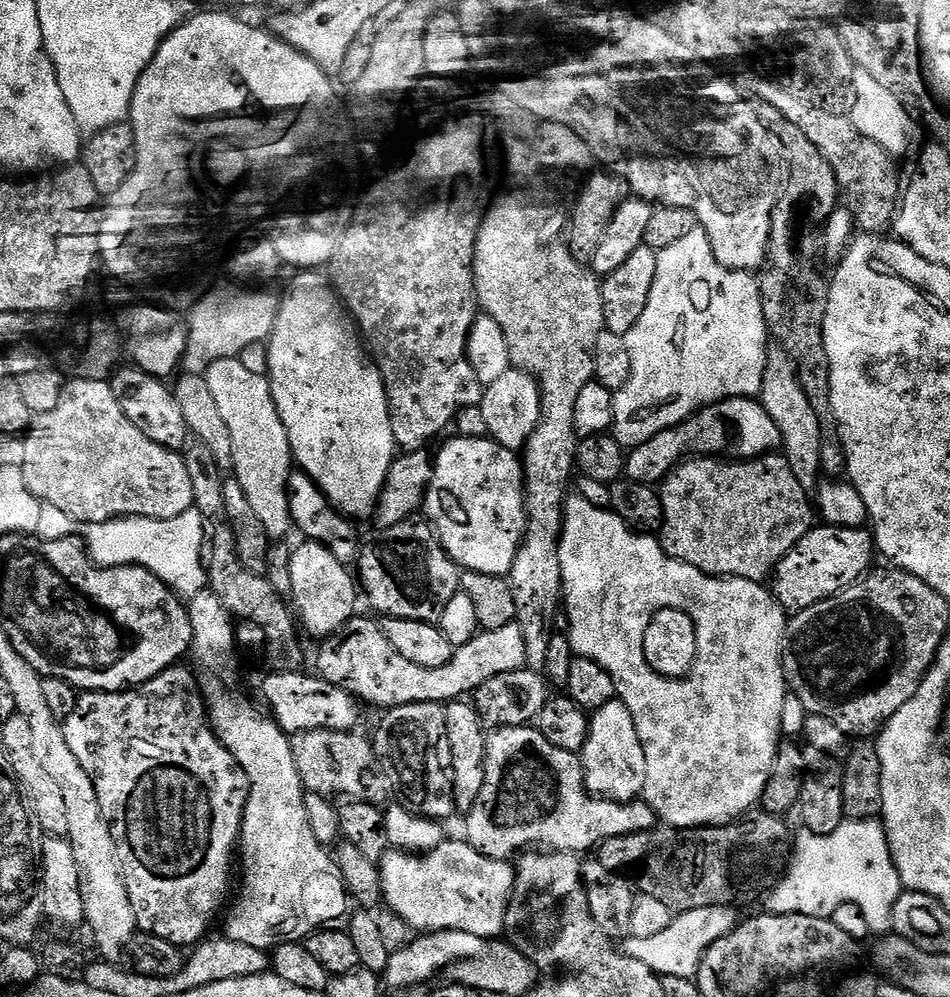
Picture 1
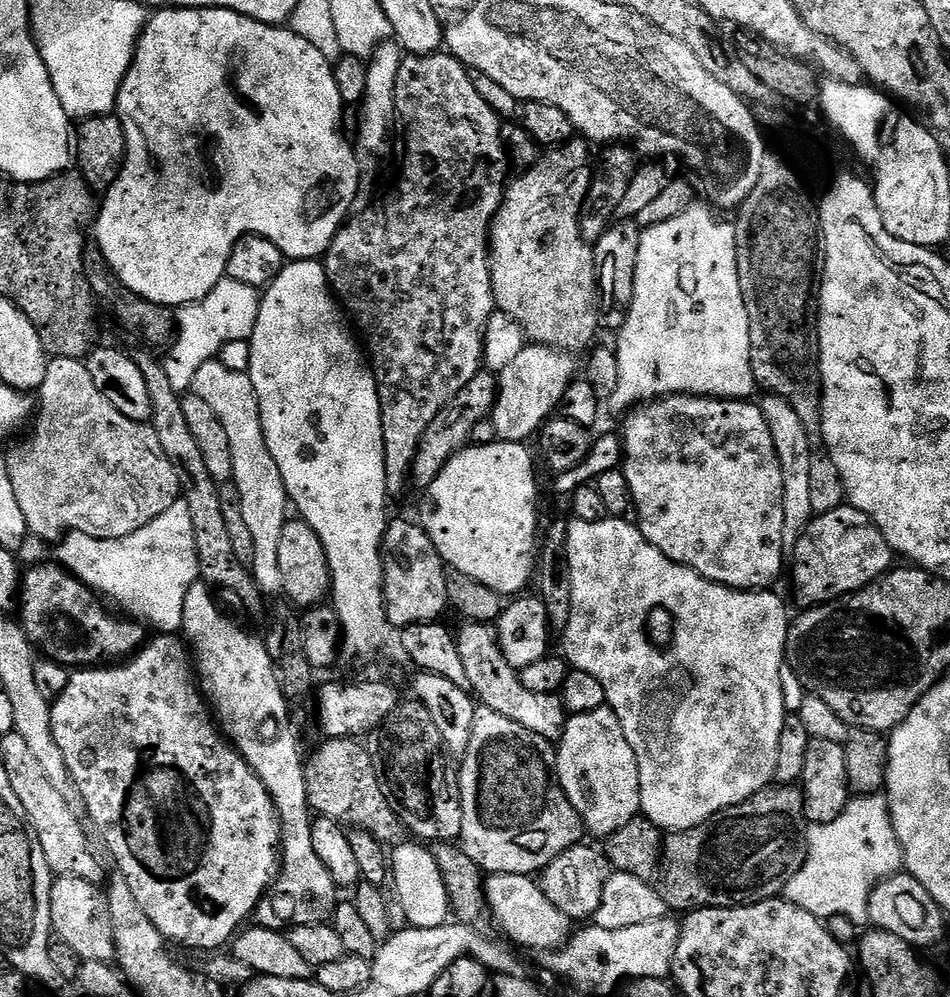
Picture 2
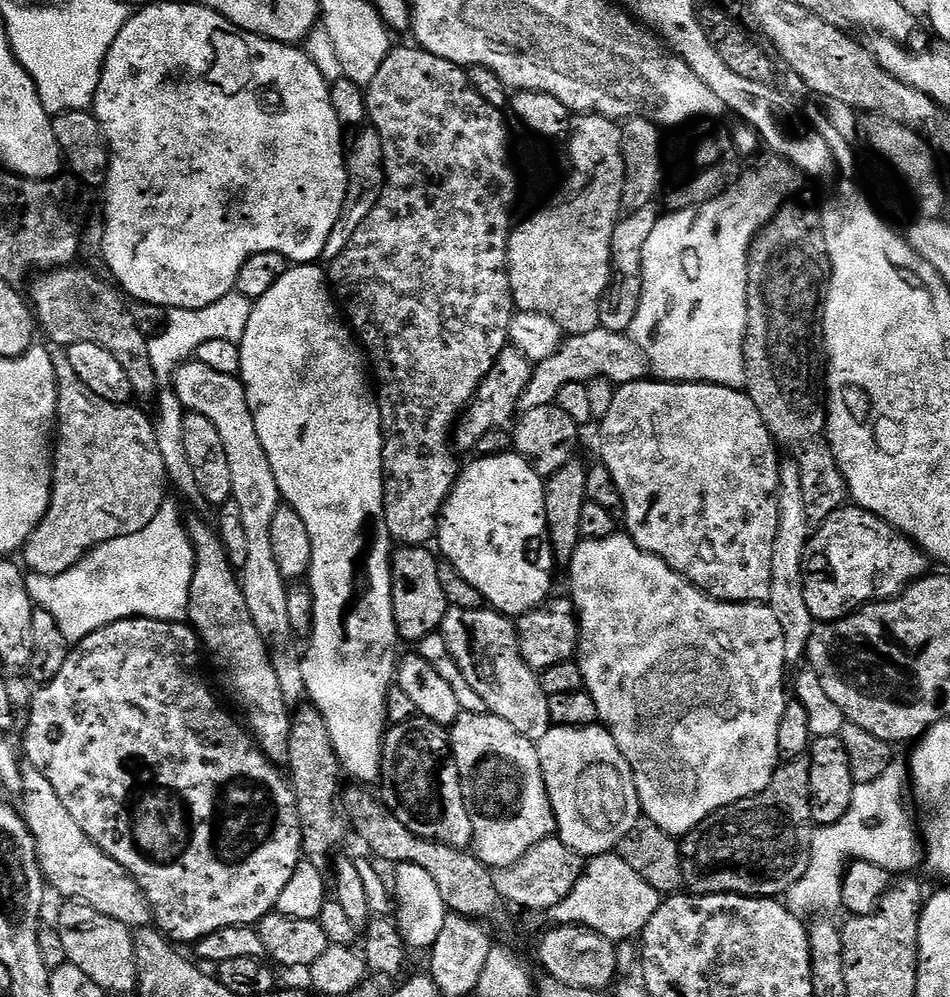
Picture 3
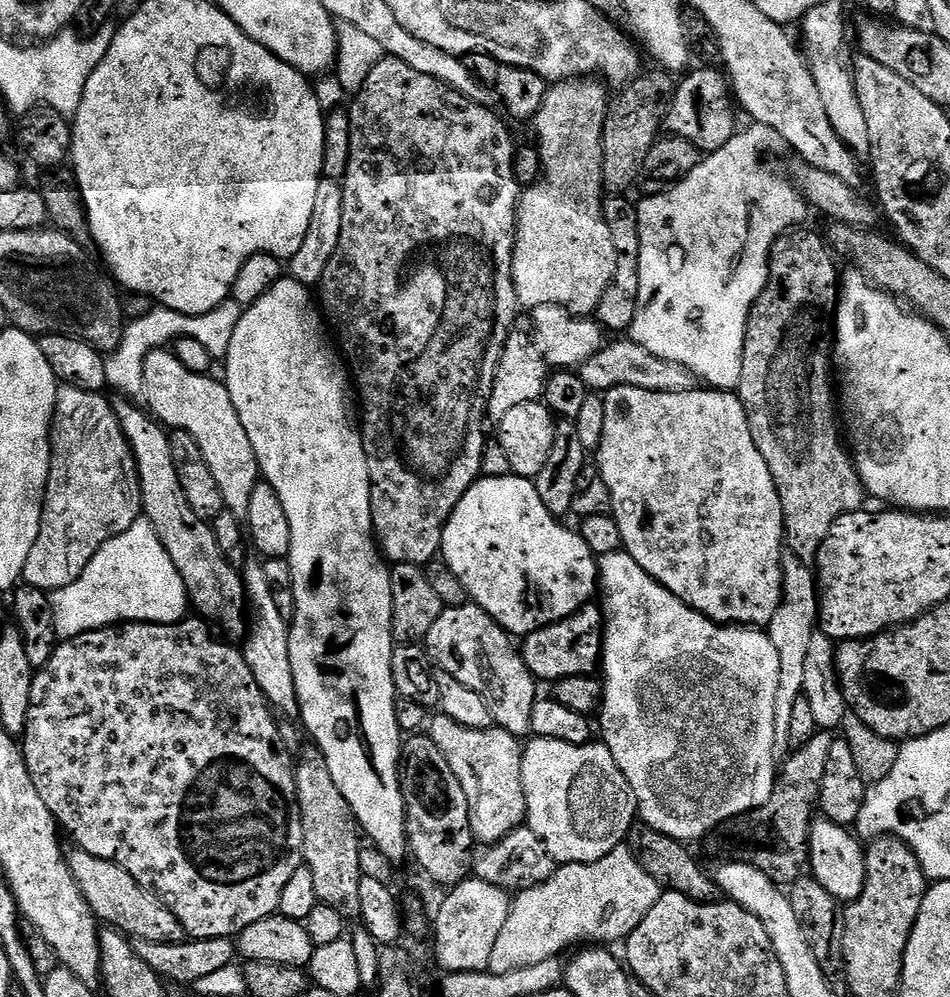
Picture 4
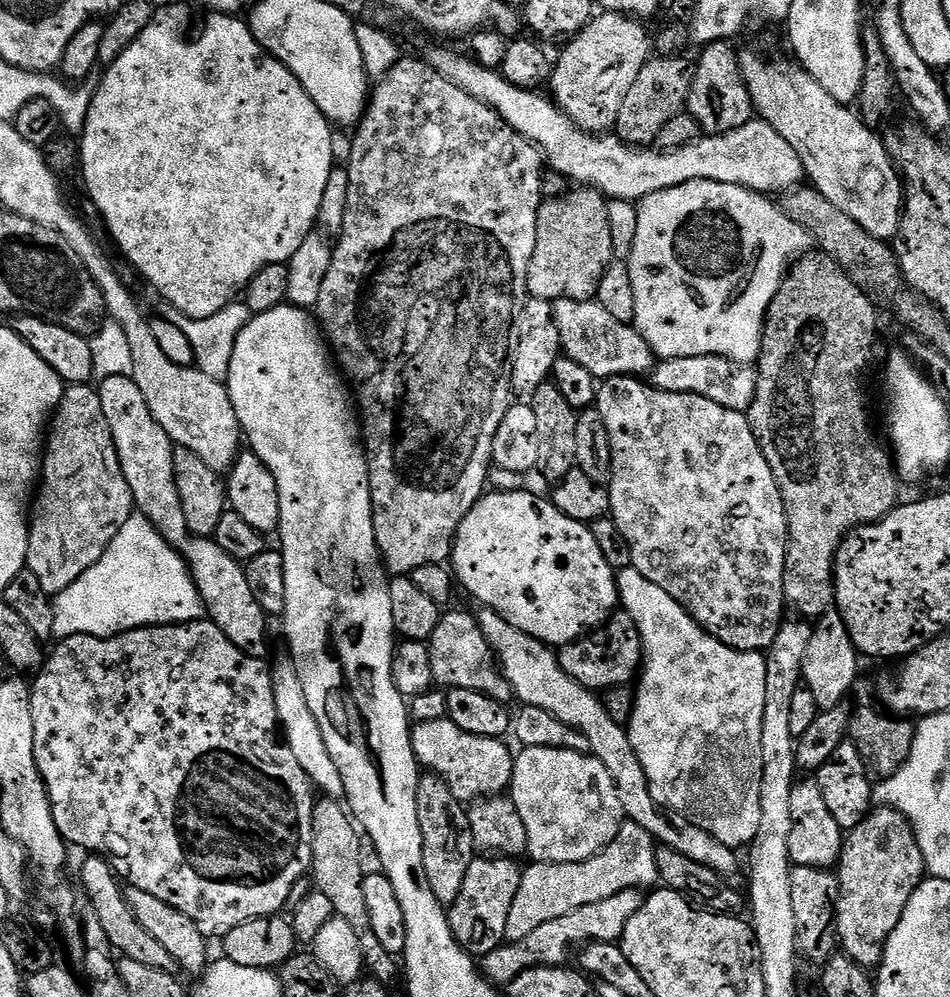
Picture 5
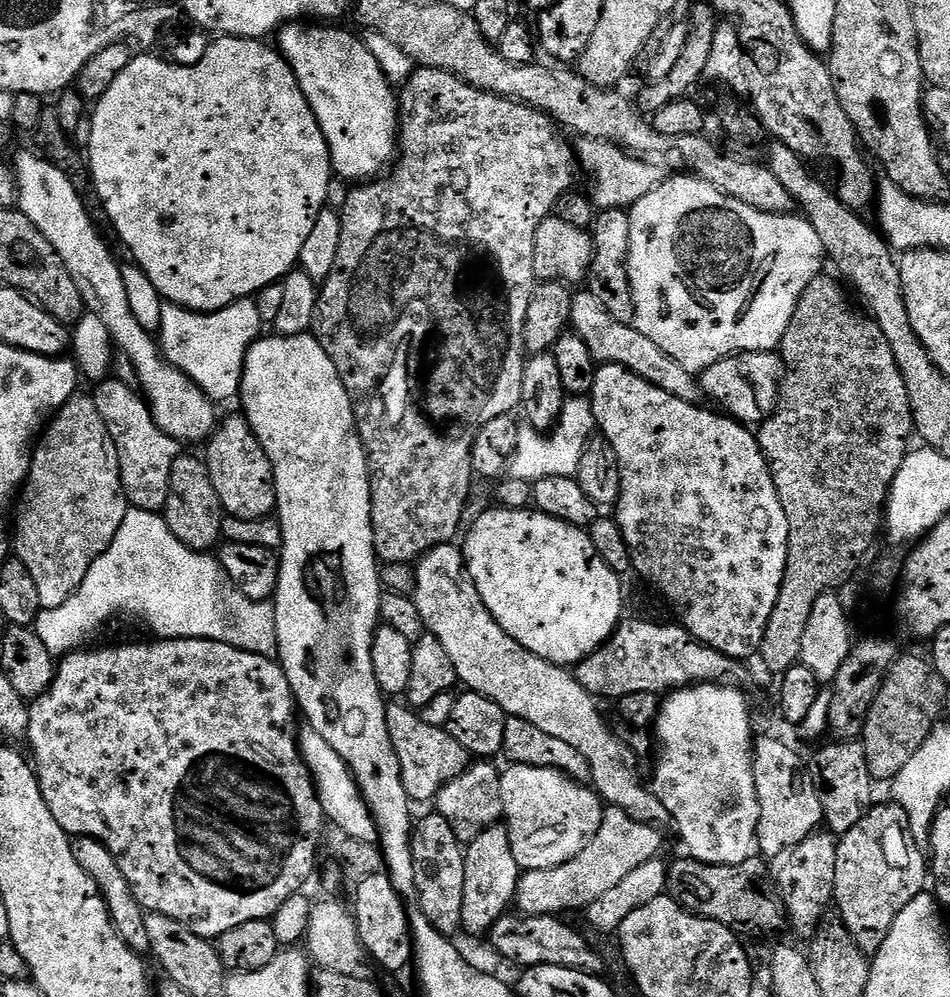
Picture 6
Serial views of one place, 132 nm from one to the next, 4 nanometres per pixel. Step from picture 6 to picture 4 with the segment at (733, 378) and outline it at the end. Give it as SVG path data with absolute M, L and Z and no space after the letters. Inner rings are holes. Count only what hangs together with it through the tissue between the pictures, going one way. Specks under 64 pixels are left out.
M616 338L605 343L594 358L580 365L578 375L589 390L603 394L618 386L634 386L638 390L654 390L655 392L689 392L697 387L696 375L686 366L678 366L678 362L666 362L658 358L658 354L650 354L642 346L635 344L631 338Z

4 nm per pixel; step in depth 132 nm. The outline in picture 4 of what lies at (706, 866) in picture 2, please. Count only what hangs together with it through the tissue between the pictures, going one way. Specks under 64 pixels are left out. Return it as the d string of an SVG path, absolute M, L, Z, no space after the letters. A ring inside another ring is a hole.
M816 731L806 746L795 749L785 764L783 761L770 802L748 813L746 818L718 825L711 833L710 841L721 861L740 860L762 870L762 874L781 886L791 885L792 881L800 879L808 864L808 834L818 808L822 774L826 774L826 761L830 758L833 739L831 731Z

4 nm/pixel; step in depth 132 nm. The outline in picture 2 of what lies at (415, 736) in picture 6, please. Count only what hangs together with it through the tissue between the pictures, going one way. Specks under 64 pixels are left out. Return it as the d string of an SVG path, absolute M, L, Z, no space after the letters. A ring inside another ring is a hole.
M477 707L470 746L458 760L462 802L459 843L485 873L535 877L554 858L581 843L580 835L586 832L584 821L550 771L555 762L553 741L530 734L526 726L510 722L494 710Z

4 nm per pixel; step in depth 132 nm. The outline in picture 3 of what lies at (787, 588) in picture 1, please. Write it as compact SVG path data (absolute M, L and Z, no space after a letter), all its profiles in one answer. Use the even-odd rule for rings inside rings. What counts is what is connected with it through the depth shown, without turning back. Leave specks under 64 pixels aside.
M845 506L809 535L804 551L804 593L813 621L841 620L878 600L893 600L929 575L930 560L899 530L859 506Z

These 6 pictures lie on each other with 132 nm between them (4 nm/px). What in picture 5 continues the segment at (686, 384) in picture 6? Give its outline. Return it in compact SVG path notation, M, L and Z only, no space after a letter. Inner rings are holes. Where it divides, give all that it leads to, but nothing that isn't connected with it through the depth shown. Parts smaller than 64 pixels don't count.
M595 298L554 300L552 309L563 355L578 362L578 366L583 366L585 370L590 370L590 374L596 377L597 381L603 382L612 376L640 378L651 373L657 363L658 357L646 342L646 338L642 338L632 324L618 322L618 318L613 318Z

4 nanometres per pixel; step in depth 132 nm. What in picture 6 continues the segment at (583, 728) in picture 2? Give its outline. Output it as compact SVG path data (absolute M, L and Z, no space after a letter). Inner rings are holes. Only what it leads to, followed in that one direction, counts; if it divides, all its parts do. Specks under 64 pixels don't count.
M508 764L500 773L500 781L502 782L502 806L504 807L503 823L508 830L514 858L524 872L546 870L570 862L578 854L582 854L582 850L594 838L594 834L598 834L598 826L602 826L606 805L598 793L587 783L574 780L556 768Z

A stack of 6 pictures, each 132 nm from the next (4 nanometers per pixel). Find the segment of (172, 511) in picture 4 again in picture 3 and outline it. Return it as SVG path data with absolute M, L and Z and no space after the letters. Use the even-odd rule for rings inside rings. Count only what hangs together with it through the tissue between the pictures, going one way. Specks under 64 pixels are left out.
M192 519L187 521L186 527L196 555L196 565L190 582L187 623L199 634L203 651L207 659L208 656L212 659L225 690L244 711L243 719L246 724L248 719L247 727L256 745L267 754L273 764L287 765L292 718L290 707L284 701L280 676L268 657L269 647L258 634L254 618L250 618L250 606L246 606L241 577L228 560L219 531L213 525L211 528L207 519Z

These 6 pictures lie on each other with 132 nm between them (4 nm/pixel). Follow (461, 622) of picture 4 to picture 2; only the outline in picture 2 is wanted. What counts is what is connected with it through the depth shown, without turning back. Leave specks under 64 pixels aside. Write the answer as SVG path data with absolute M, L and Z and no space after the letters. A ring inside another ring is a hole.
M464 622L455 633L458 654L462 654L462 667L466 670L466 678L470 678L470 689L475 699L483 707L502 714L502 718L510 718L510 722L518 722L518 726L526 726L530 734L538 734L547 740L558 742L564 733L569 715L564 711L559 695L534 694L522 686L517 669L506 662L496 640L495 631L487 624Z

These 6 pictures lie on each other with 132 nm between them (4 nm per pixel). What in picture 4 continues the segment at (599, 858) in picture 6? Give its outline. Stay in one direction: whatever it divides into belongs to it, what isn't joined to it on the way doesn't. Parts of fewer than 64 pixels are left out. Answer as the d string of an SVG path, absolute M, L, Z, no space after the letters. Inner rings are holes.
M627 846L610 850L610 854L606 854L606 858L602 858L598 862L590 862L589 864L561 864L553 871L552 875L549 876L547 880L543 880L540 884L536 884L532 888L525 888L515 893L510 914L506 918L504 925L502 925L502 931L498 934L494 951L490 953L488 971L494 974L506 974L510 970L522 970L522 966L532 966L534 962L544 962L559 957L561 955L560 951L562 951L567 944L574 943L575 940L584 940L580 942L608 942L604 940L627 941L630 933L638 926L638 922L642 922L642 918L646 918L646 914L650 914L650 906L654 906L654 902L658 902L660 895L662 895L660 883L654 878L650 878L650 874L646 874L644 867L638 863L636 856Z

